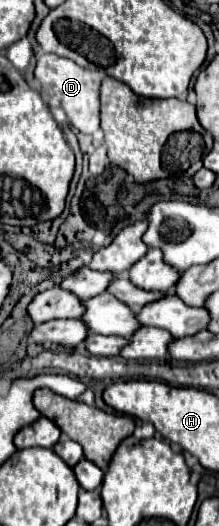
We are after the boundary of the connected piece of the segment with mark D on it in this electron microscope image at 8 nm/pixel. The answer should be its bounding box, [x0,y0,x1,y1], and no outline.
[34,53,106,133]

